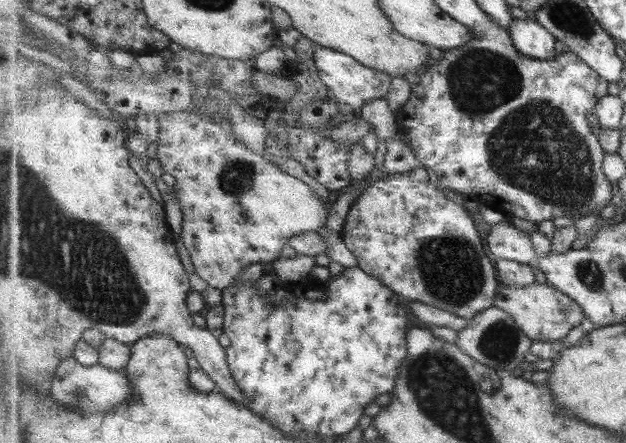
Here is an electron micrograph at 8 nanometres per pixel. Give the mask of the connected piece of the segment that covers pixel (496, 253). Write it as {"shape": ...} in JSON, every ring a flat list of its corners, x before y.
{"shape":[[509,219,492,226,491,232,485,236,488,250,496,259,537,264,541,258,530,233,516,228]]}

